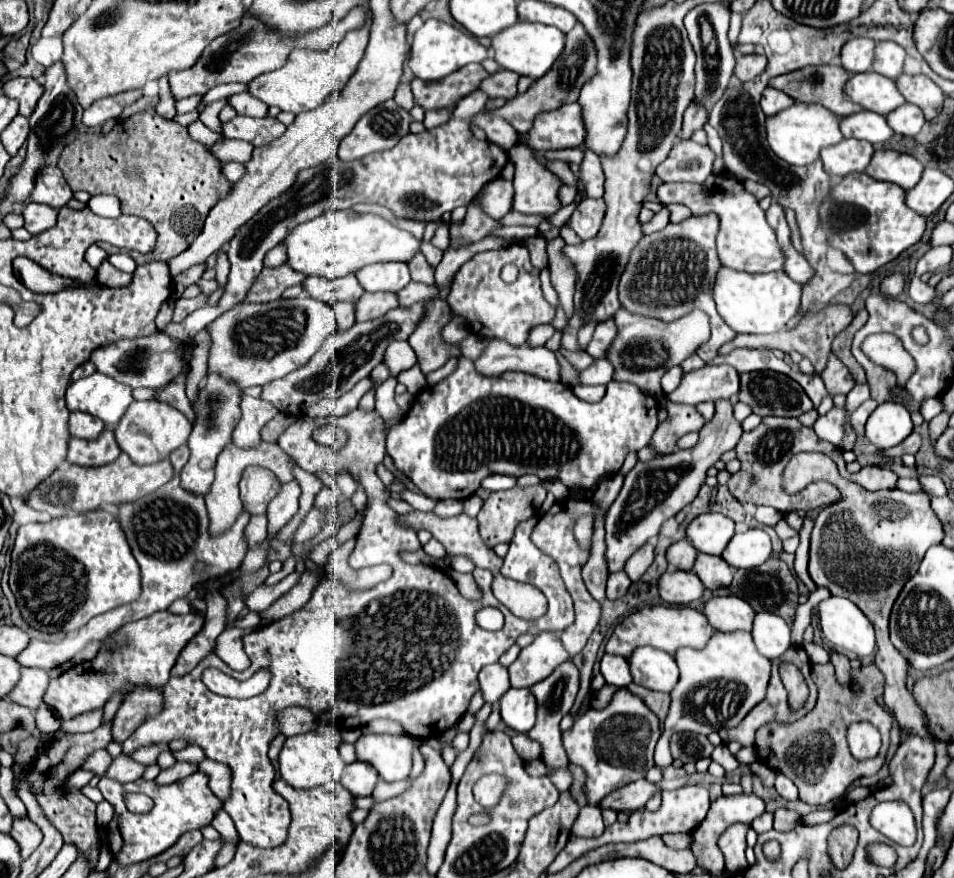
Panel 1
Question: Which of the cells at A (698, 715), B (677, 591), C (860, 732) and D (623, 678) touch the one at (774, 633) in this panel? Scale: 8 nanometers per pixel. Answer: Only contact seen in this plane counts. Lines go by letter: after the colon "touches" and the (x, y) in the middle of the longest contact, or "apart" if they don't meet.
A: touches (756, 648)
B: apart
C: apart
D: apart

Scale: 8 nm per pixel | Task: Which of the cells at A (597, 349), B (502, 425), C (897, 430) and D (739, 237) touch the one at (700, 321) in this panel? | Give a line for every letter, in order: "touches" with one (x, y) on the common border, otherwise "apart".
A: touches (613, 338)
B: touches (640, 388)
C: apart
D: apart

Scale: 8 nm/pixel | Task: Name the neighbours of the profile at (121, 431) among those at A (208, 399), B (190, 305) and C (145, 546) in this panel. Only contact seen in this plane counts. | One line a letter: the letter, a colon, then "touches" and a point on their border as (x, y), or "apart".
A: touches (190, 432)
B: apart
C: touches (176, 449)

